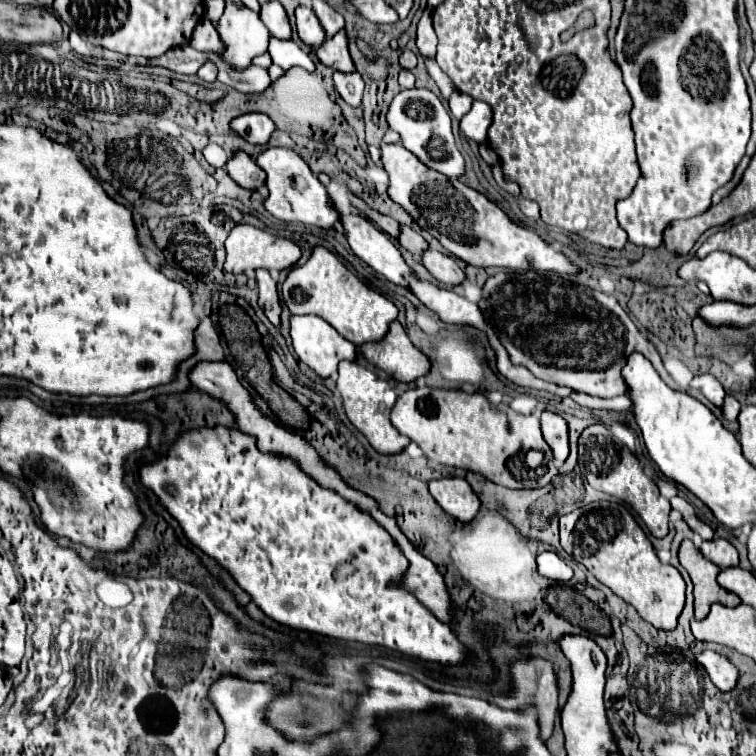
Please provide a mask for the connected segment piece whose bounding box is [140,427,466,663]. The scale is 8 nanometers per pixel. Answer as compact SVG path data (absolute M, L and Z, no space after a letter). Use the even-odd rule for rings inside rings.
M228 427L190 431L174 443L166 459L142 467L140 479L144 487L158 495L172 517L178 519L188 541L226 567L268 617L344 641L388 645L390 649L396 645L398 651L426 661L460 663L466 659L466 647L450 627L428 613L408 591L392 585L408 567L392 537L370 515L338 497L338 493L322 489L294 461L262 453L254 437ZM340 563L354 567L346 579L336 579Z

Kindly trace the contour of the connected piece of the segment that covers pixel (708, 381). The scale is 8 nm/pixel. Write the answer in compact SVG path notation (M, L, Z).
M706 373L706 375L696 375L696 377L690 381L690 387L696 389L696 391L702 391L702 395L704 395L712 405L722 407L726 391L724 391L724 387L720 385L720 381L718 381L714 375L710 375L710 373Z

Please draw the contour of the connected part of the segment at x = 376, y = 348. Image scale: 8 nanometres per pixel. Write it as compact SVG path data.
M392 321L390 331L382 341L364 343L360 351L368 363L382 369L396 381L412 383L416 377L430 371L430 359L412 345L398 321Z

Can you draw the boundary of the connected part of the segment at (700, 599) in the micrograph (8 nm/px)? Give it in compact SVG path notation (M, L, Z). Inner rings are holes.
M684 539L680 545L680 565L686 567L692 583L694 583L694 609L696 619L704 619L710 611L712 603L722 603L726 607L740 605L740 597L734 593L722 589L716 583L716 577L720 573L720 567L712 561L708 561L690 539Z

